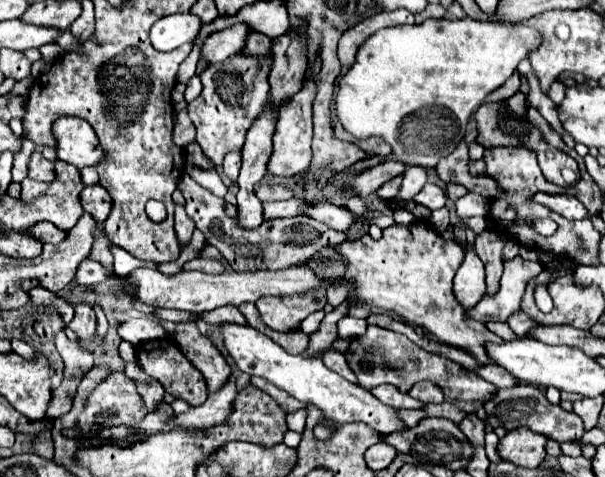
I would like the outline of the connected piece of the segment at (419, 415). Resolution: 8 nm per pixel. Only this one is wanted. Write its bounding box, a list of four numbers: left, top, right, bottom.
[398,409,428,427]

